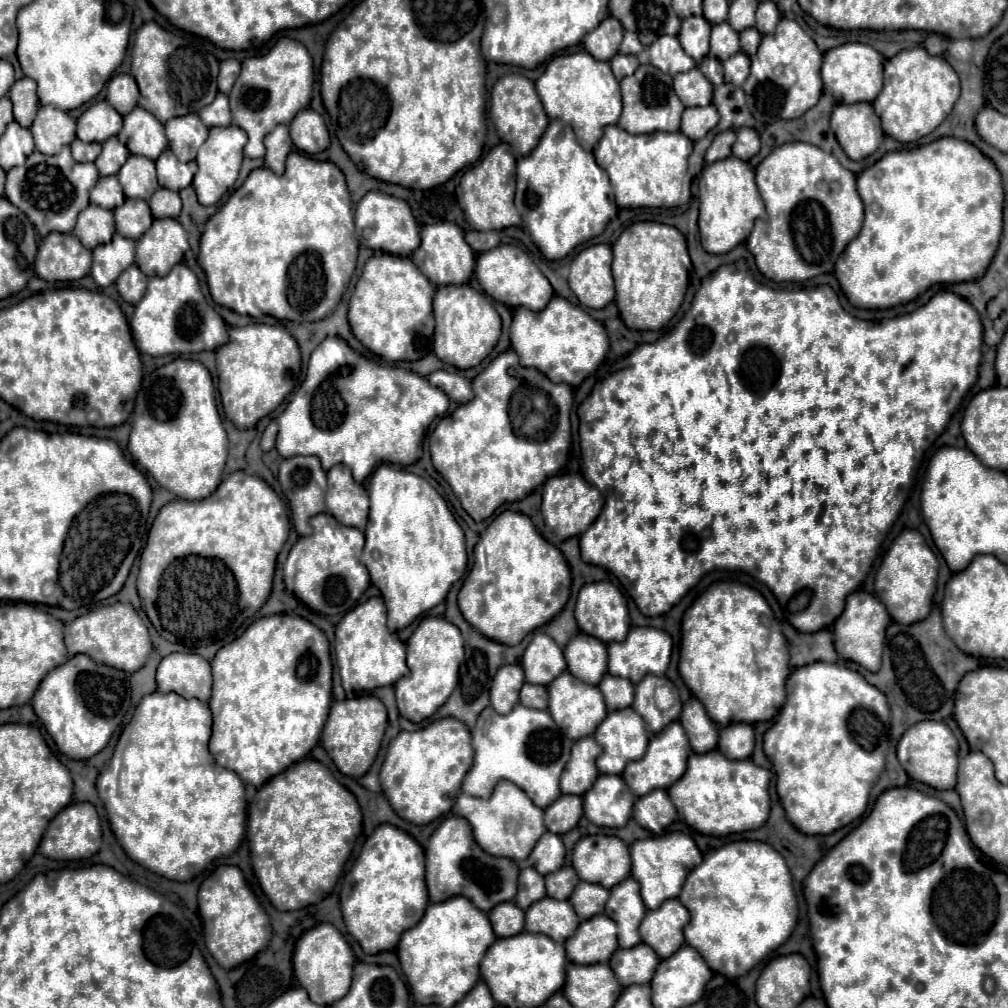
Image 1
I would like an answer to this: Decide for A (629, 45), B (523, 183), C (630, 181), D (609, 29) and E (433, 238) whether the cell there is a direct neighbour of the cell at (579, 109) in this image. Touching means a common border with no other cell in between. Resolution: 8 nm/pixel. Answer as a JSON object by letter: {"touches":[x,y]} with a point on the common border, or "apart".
{"A":"apart","B":{"touches":[574,135]},"C":{"touches":[602,134]},"D":{"touches":[595,58]},"E":"apart"}

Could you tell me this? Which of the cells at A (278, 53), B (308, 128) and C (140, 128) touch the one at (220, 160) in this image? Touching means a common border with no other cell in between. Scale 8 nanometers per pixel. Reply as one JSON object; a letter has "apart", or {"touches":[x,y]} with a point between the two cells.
{"A":{"touches":[245,132]},"B":"apart","C":"apart"}

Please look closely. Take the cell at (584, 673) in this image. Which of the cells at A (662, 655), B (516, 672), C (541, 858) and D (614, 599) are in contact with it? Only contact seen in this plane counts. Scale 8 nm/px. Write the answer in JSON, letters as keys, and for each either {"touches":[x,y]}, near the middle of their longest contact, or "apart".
{"A":{"touches":[607,657]},"B":"apart","C":"apart","D":{"touches":[593,636]}}

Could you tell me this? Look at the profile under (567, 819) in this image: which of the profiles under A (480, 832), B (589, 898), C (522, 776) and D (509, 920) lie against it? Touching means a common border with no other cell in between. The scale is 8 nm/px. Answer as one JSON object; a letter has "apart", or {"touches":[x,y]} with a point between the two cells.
{"A":{"touches":[543,820]},"B":"apart","C":{"touches":[552,802]},"D":"apart"}

